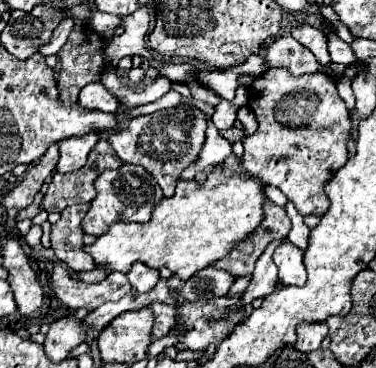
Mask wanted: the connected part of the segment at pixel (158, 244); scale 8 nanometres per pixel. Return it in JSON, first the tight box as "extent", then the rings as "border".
{"extent":[84,166,262,280],"border":[[[218,166],[204,184],[196,184],[194,180],[178,182],[174,196],[162,198],[154,206],[150,222],[116,222],[92,246],[84,246],[84,250],[94,258],[96,268],[104,268],[106,274],[126,274],[132,264],[144,262],[148,268],[168,268],[180,280],[188,280],[204,266],[224,258],[262,222],[262,202],[262,184],[258,178],[242,172],[224,178],[222,166]]]}

